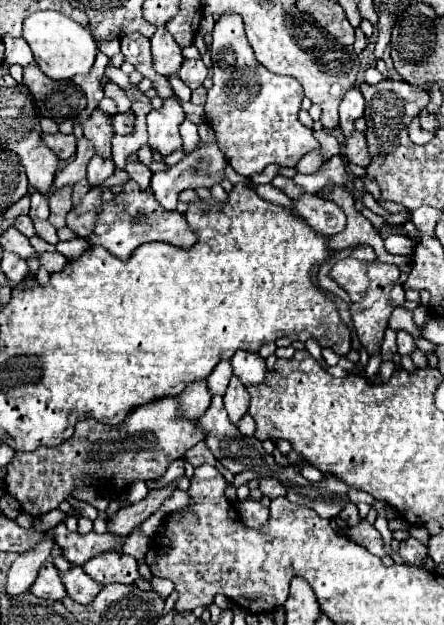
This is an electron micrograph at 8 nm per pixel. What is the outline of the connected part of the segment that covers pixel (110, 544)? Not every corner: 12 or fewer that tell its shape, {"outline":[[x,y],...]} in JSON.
{"outline":[[65,523],[53,529],[55,543],[76,565],[123,547],[115,533],[71,533]]}

